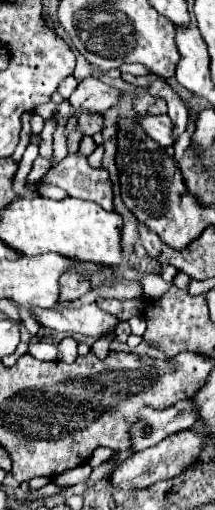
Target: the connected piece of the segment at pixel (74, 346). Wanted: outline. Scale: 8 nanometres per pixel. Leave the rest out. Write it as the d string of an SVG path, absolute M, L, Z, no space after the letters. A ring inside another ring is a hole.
M66 337L58 344L59 361L65 361L65 363L73 363L78 356L78 343L71 337Z

